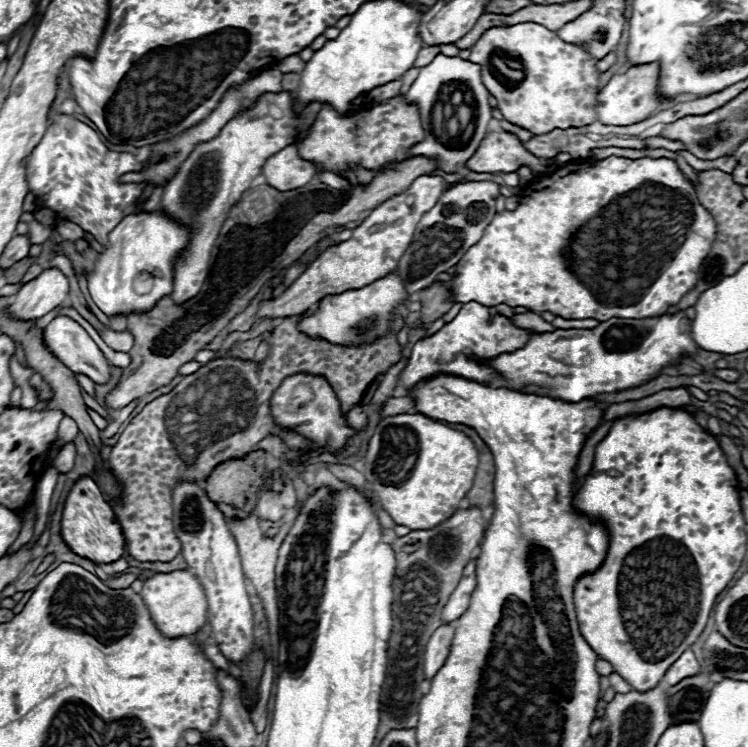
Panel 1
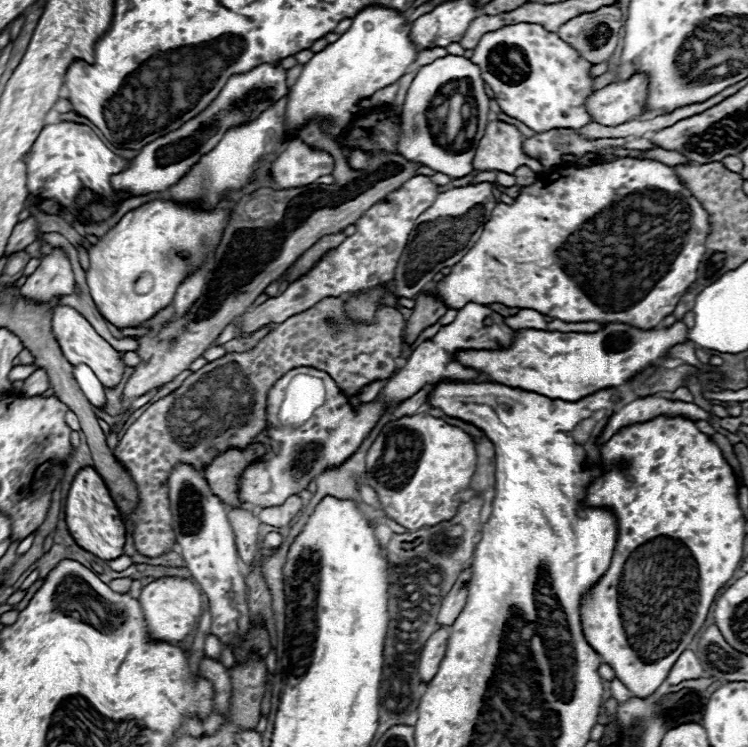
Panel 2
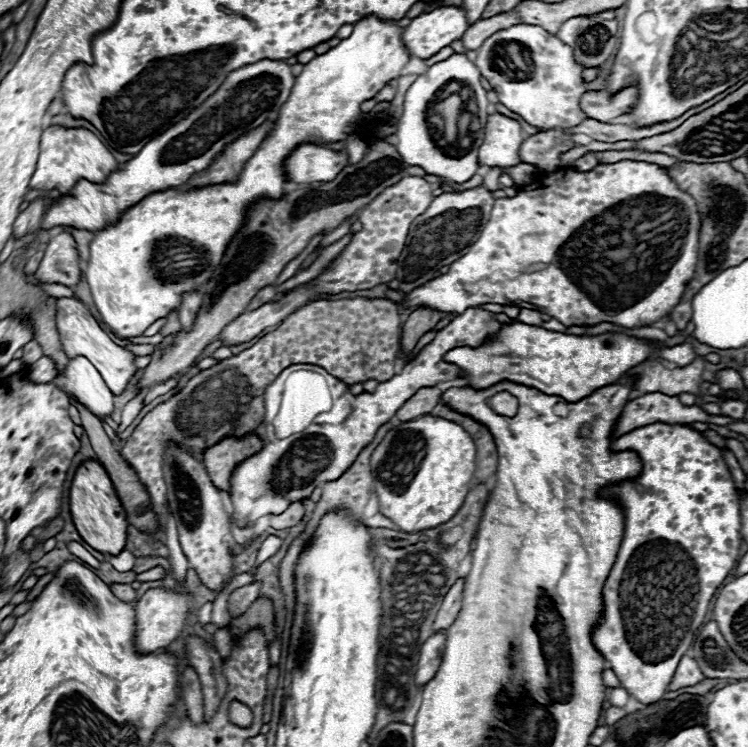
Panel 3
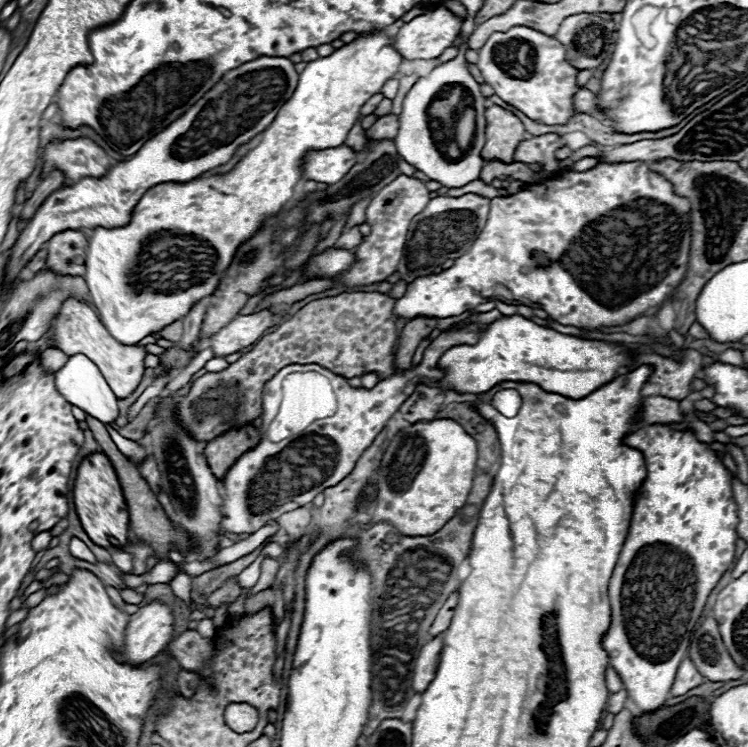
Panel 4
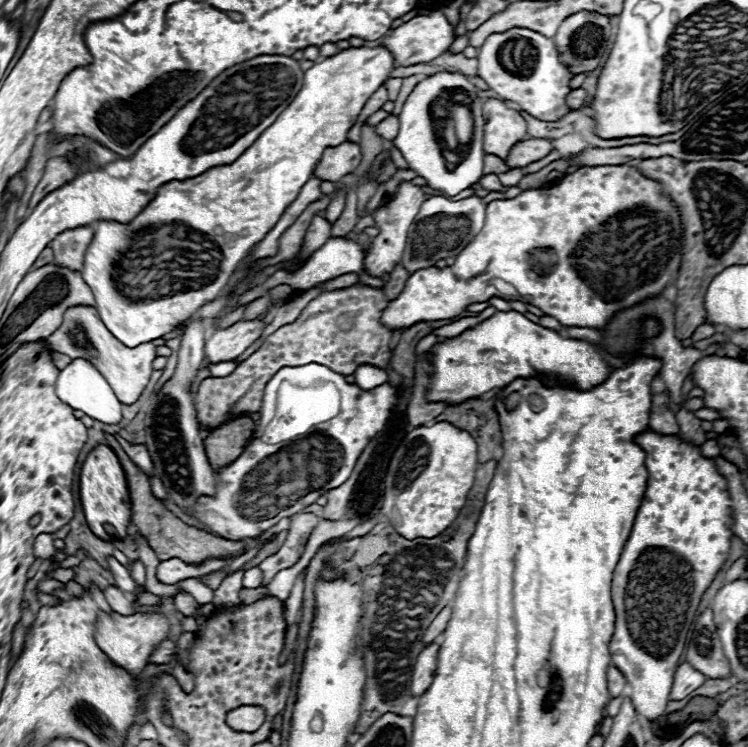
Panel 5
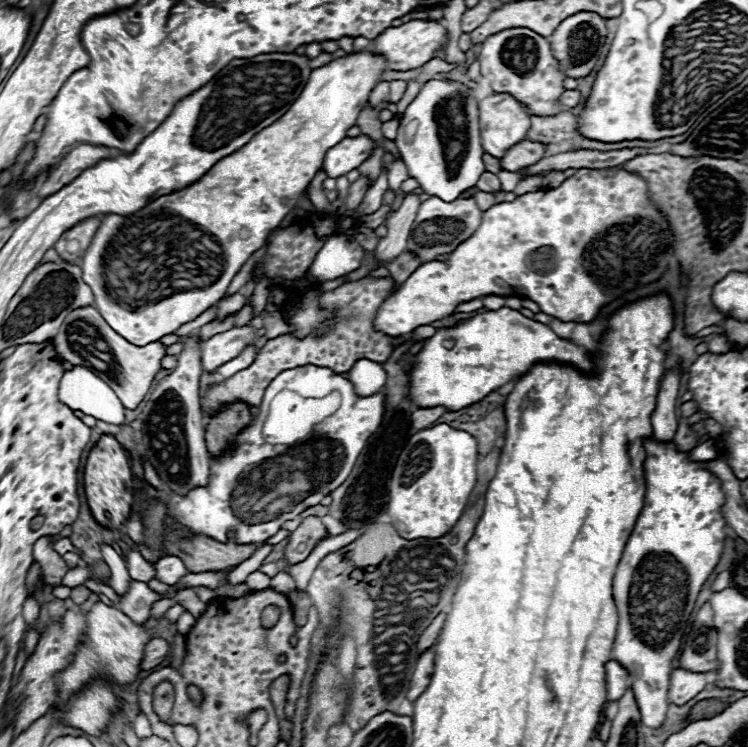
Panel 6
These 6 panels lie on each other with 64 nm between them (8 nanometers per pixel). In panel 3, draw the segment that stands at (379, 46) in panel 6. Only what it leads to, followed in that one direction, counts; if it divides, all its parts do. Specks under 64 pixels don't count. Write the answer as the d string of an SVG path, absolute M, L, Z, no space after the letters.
M442 6L428 14L416 16L404 30L404 44L412 56L430 58L440 48L460 40L468 28L466 10L458 6Z

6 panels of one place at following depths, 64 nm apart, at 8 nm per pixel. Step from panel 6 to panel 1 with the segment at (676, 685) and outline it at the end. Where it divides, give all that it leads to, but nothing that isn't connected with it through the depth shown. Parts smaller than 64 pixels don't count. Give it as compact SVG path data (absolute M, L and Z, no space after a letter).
M688 648L688 650L666 670L664 680L666 680L670 686L674 686L674 684L678 684L680 680L684 680L684 678L688 678L688 676L694 676L694 674L698 674L698 672L700 672L700 664L698 664L694 652Z

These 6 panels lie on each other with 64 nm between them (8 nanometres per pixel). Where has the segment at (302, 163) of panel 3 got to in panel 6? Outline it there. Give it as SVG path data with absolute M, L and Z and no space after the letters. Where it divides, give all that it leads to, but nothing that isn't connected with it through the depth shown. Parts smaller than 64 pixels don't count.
M366 136L346 138L342 144L336 144L326 152L326 160L322 162L322 170L328 178L338 178L358 168L372 152L372 142Z

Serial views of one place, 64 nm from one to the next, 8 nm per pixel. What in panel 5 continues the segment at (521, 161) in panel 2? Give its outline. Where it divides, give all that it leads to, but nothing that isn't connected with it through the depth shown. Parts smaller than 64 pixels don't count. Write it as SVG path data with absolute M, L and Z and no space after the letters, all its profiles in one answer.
M494 98L484 102L482 114L486 118L486 124L484 124L484 152L506 160L512 146L526 136L526 120L518 114L518 110L508 108L504 100L494 100Z

